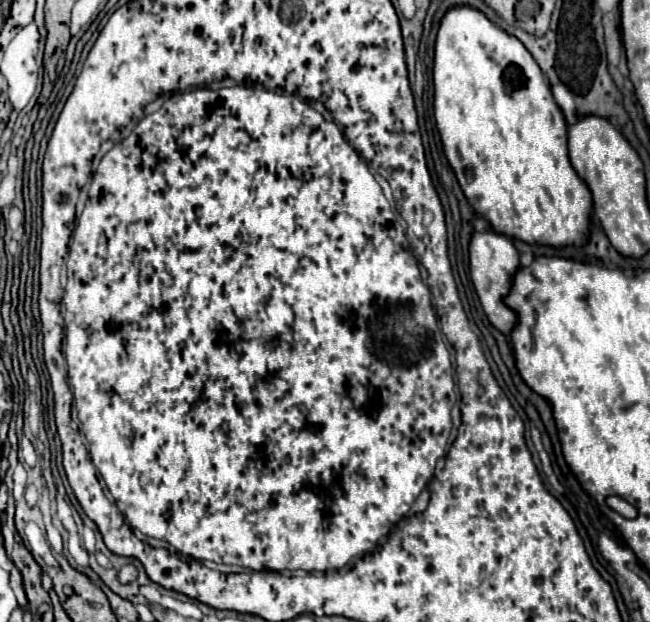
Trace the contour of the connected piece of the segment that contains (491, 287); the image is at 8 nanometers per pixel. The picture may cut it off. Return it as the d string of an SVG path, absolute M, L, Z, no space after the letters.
M491 229L485 233L473 233L471 245L469 245L469 257L471 257L471 279L483 311L487 313L495 329L499 329L503 335L509 335L517 325L517 313L505 305L503 297L509 295L513 285L513 275L519 271L519 253L515 245L511 243L509 237L499 235Z

